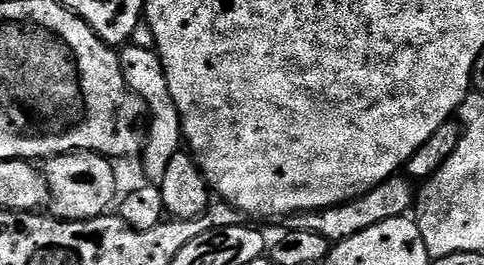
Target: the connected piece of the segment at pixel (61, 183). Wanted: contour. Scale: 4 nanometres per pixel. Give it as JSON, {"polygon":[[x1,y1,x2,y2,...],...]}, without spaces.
{"polygon":[[64,153,61,157,50,158,46,162,45,178,50,193,49,209,55,217,64,221,85,221,98,217,115,197,115,169,110,160,97,153]]}

